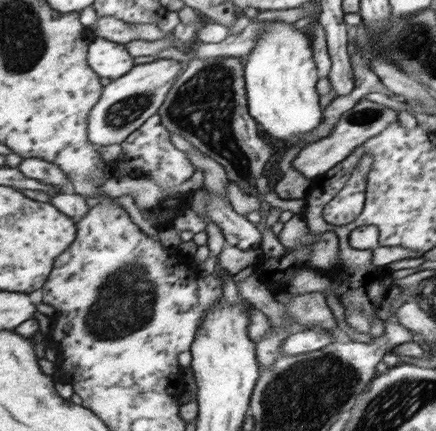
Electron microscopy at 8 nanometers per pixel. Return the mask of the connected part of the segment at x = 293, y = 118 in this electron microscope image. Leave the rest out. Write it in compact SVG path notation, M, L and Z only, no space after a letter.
M284 21L271 22L245 65L251 113L264 135L273 141L289 141L291 137L311 132L321 122L319 93L315 89L317 70L309 33Z

